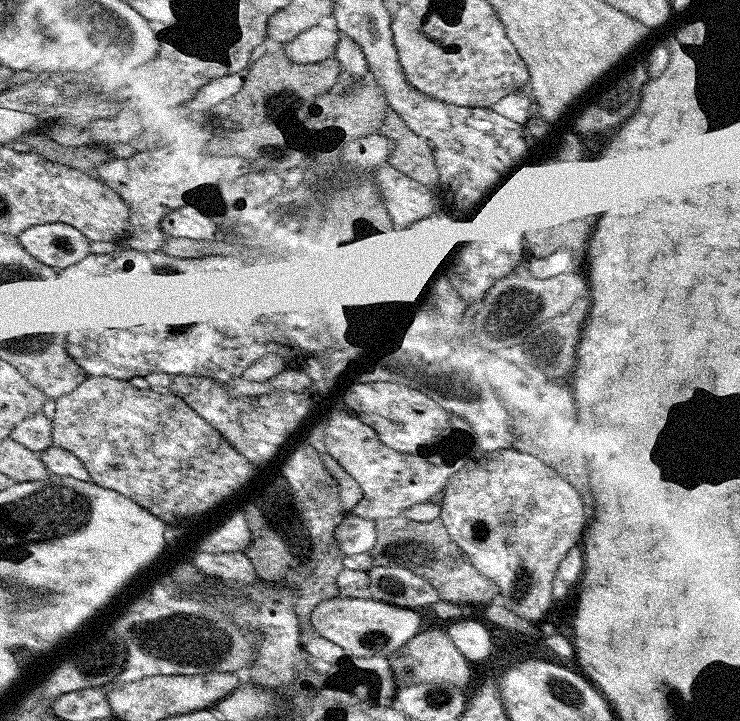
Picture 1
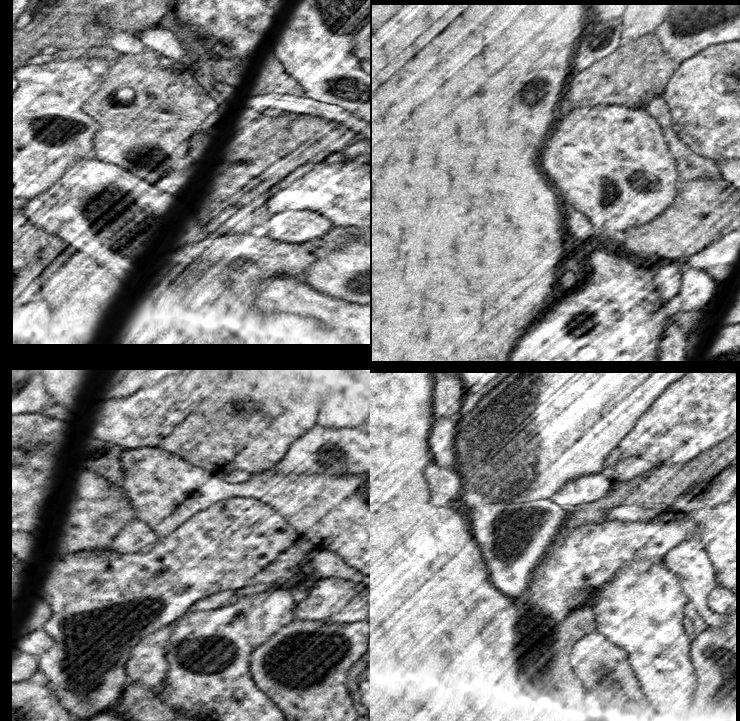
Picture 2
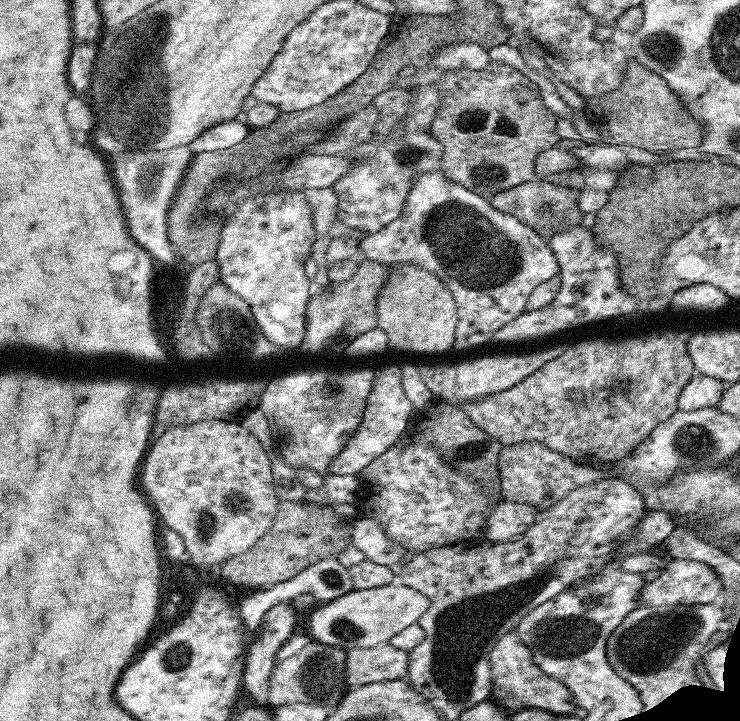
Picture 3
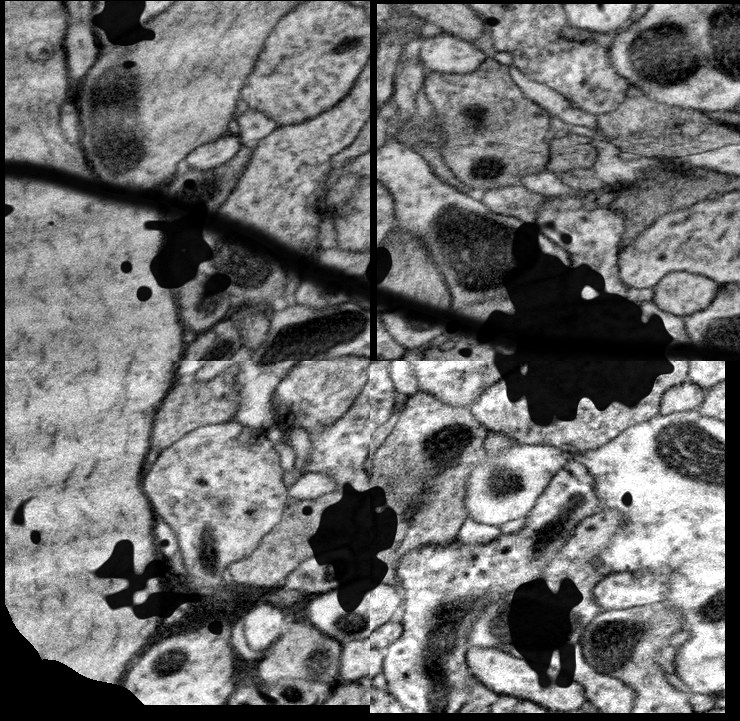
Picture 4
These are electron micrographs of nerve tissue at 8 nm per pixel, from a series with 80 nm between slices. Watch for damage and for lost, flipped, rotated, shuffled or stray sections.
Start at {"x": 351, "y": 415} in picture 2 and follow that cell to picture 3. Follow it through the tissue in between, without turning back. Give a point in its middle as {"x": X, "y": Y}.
{"x": 701, "y": 392}

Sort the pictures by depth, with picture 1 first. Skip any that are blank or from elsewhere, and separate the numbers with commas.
1, 4, 3, 2

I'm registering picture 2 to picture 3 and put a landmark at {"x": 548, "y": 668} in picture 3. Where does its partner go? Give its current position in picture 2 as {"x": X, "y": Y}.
{"x": 183, "y": 681}

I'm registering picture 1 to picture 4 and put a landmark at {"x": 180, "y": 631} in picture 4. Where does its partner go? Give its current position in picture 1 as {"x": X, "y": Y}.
{"x": 549, "y": 654}

